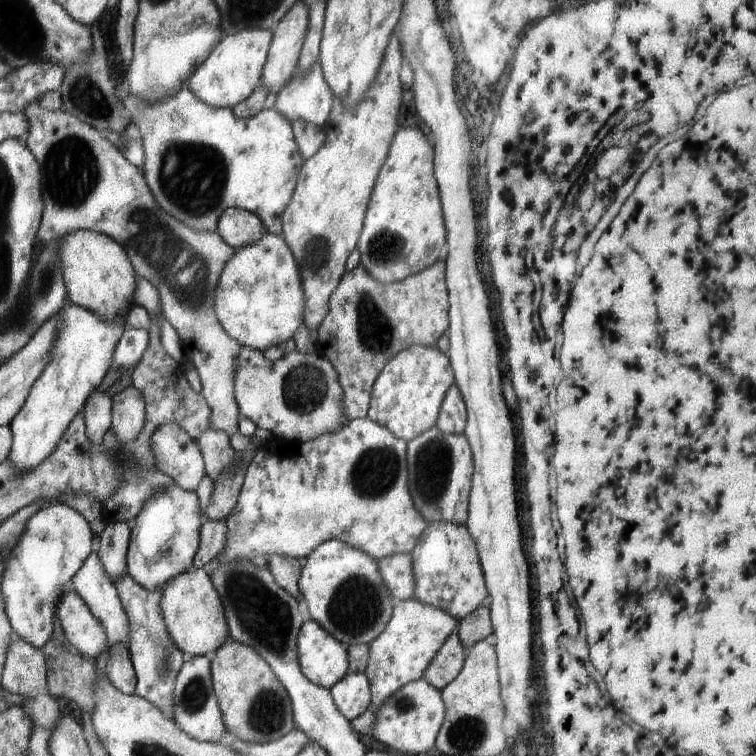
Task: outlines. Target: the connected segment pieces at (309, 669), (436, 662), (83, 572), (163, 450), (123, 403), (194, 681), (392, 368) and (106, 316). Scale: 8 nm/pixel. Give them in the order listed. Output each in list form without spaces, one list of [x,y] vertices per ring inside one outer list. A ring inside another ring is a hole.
[[[316,621],[303,622],[297,636],[301,671],[315,685],[331,689],[348,672],[346,647]]]
[[[455,630],[439,648],[423,674],[424,680],[441,691],[452,682],[464,663],[465,650]]]
[[[96,549],[86,557],[80,570],[72,577],[72,588],[74,592],[86,603],[90,612],[101,622],[105,628],[107,639],[112,646],[113,644],[122,643],[129,647],[129,620],[126,616],[123,604],[121,603],[119,592],[115,584],[104,570],[100,562]]]
[[[166,423],[154,431],[151,445],[158,468],[174,479],[185,491],[195,491],[206,475],[203,456],[198,444],[178,425]]]
[[[129,385],[112,397],[111,429],[118,443],[133,441],[145,421],[145,400],[141,392]]]
[[[195,656],[185,662],[179,670],[174,693],[174,722],[193,739],[218,742],[226,728],[212,682],[211,656]]]
[[[412,345],[393,356],[376,378],[367,417],[387,428],[396,438],[410,442],[436,424],[442,401],[454,383],[455,376],[447,354],[440,352],[437,346]]]
[[[76,231],[58,241],[60,245],[61,268],[67,290],[68,301],[99,314],[100,320],[110,323],[117,317],[125,319],[130,309],[136,306],[134,288],[137,286],[137,272],[134,270],[125,250],[115,240],[102,233]]]

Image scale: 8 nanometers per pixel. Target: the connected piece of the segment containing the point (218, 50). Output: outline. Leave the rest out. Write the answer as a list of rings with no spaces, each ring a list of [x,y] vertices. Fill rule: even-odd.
[[[244,29],[224,36],[212,49],[204,64],[192,73],[187,88],[211,107],[232,109],[246,100],[260,84],[272,37],[273,34],[268,29]]]

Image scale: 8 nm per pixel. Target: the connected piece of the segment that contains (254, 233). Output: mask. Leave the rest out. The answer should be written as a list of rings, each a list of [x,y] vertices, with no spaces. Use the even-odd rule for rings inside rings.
[[[228,207],[221,212],[217,224],[223,241],[236,251],[259,241],[265,230],[263,222],[253,212],[238,207]]]

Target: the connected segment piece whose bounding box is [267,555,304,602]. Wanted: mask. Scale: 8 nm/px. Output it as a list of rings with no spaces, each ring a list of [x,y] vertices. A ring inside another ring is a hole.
[[[272,555],[268,559],[267,566],[280,588],[283,588],[298,602],[304,599],[299,589],[299,578],[303,568],[300,566],[298,559]]]

